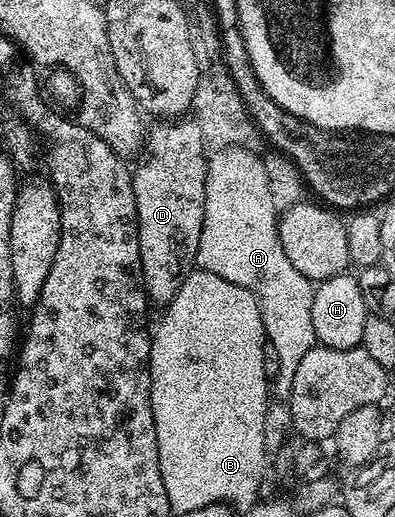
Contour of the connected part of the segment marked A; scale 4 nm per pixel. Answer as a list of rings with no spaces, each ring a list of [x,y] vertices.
[[[223,147],[214,150],[208,156],[209,168],[205,182],[205,216],[203,217],[203,233],[199,233],[199,249],[196,266],[207,273],[215,273],[215,277],[223,277],[223,281],[231,281],[231,285],[239,285],[247,289],[257,298],[257,304],[263,317],[265,338],[275,345],[279,357],[279,373],[272,380],[271,391],[278,400],[288,400],[291,385],[295,381],[295,369],[299,369],[299,361],[312,347],[318,346],[315,337],[315,325],[311,321],[311,301],[315,290],[314,280],[303,277],[295,265],[291,265],[291,257],[283,253],[283,241],[279,237],[279,208],[269,184],[269,174],[265,168],[266,160],[257,156],[256,150],[247,147]]]

